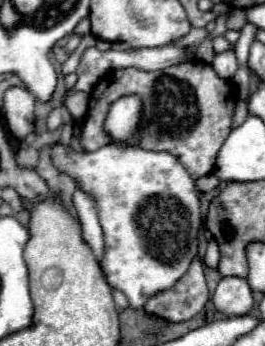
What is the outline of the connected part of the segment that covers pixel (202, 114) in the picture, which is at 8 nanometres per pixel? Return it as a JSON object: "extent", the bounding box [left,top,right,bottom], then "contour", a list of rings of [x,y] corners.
{"extent":[80,60,238,180],"contour":[[[198,60],[156,72],[146,72],[140,68],[114,70],[112,74],[106,74],[90,94],[90,108],[82,120],[80,136],[80,144],[86,152],[110,144],[110,138],[104,134],[102,124],[108,114],[110,102],[124,94],[142,94],[144,98],[144,120],[140,128],[140,146],[144,150],[170,152],[180,160],[180,164],[188,170],[194,180],[212,174],[218,150],[232,130],[232,114],[238,100],[236,88],[230,82],[218,78],[210,64]]]}

